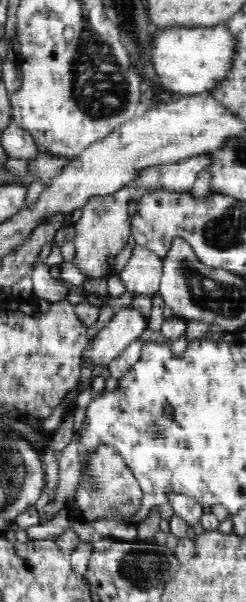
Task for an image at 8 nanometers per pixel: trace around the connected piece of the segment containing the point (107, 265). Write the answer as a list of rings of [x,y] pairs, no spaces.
[[[96,197],[90,198],[80,216],[73,221],[75,237],[72,241],[76,254],[71,261],[85,278],[106,277],[109,280],[114,270],[114,258],[128,244],[131,235],[128,219],[124,216],[104,216],[104,197]]]

